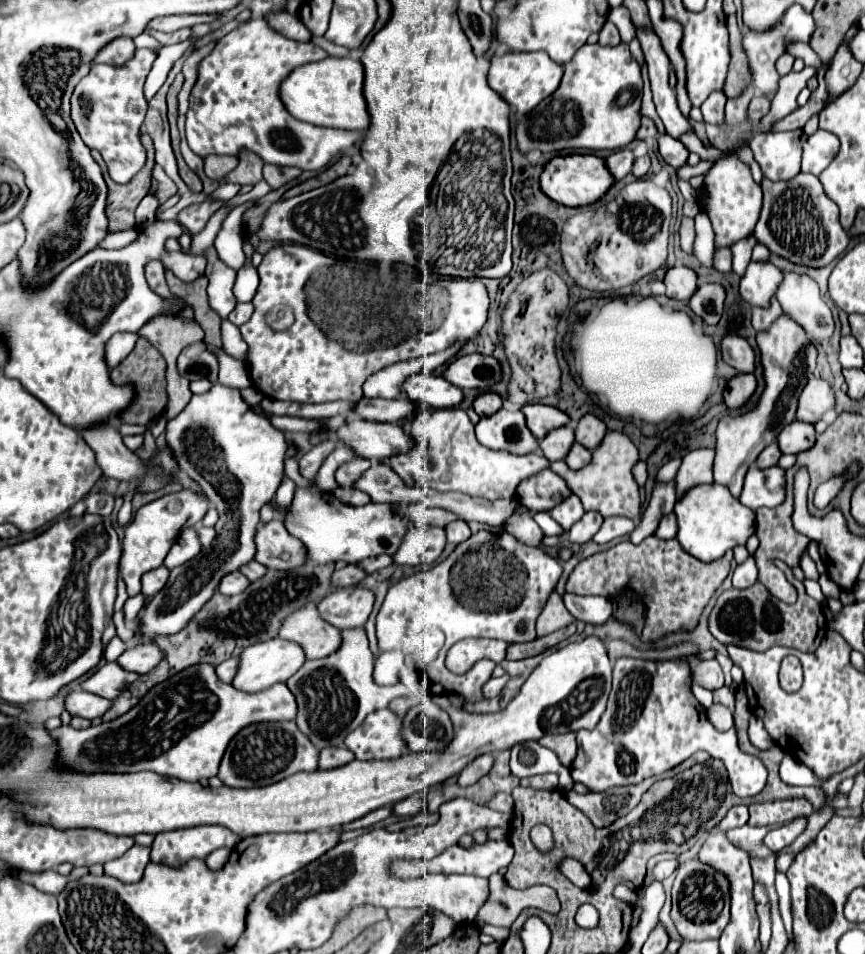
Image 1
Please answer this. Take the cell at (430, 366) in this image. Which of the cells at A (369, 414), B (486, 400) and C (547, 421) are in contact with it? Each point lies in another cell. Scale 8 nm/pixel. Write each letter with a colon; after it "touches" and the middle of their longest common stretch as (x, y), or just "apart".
A: touches (383, 398)
B: apart
C: apart

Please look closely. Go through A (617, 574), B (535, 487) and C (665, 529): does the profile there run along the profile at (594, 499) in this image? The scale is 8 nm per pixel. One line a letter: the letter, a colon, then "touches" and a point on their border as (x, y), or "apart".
A: apart
B: touches (561, 478)
C: apart

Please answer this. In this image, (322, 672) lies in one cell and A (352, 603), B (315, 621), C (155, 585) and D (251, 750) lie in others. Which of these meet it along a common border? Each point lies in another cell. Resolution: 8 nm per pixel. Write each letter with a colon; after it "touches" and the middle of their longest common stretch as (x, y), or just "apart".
A: touches (351, 628)
B: touches (329, 653)
C: apart
D: touches (305, 735)

